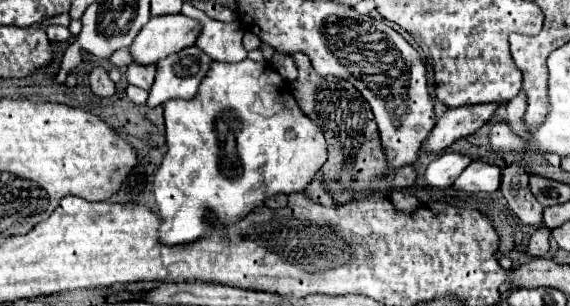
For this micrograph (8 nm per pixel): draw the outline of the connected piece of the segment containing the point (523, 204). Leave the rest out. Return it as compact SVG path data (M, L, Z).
M512 163L512 165L504 167L504 171L502 171L500 191L520 221L524 221L528 225L538 225L538 223L542 223L544 207L532 197L528 179L530 179L530 173L526 171L526 165Z

